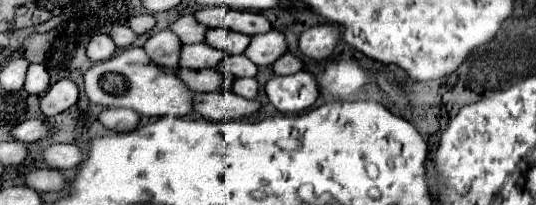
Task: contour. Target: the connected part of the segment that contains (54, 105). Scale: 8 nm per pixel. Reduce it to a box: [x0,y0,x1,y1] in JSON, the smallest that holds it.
[41,79,77,117]

